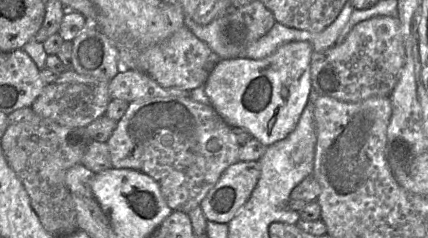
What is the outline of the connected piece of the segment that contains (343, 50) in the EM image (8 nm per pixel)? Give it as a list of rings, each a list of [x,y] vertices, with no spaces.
[[[377,16],[355,25],[344,42],[323,52],[313,52],[310,62],[313,91],[342,102],[390,97],[405,63],[405,47],[397,17]]]

